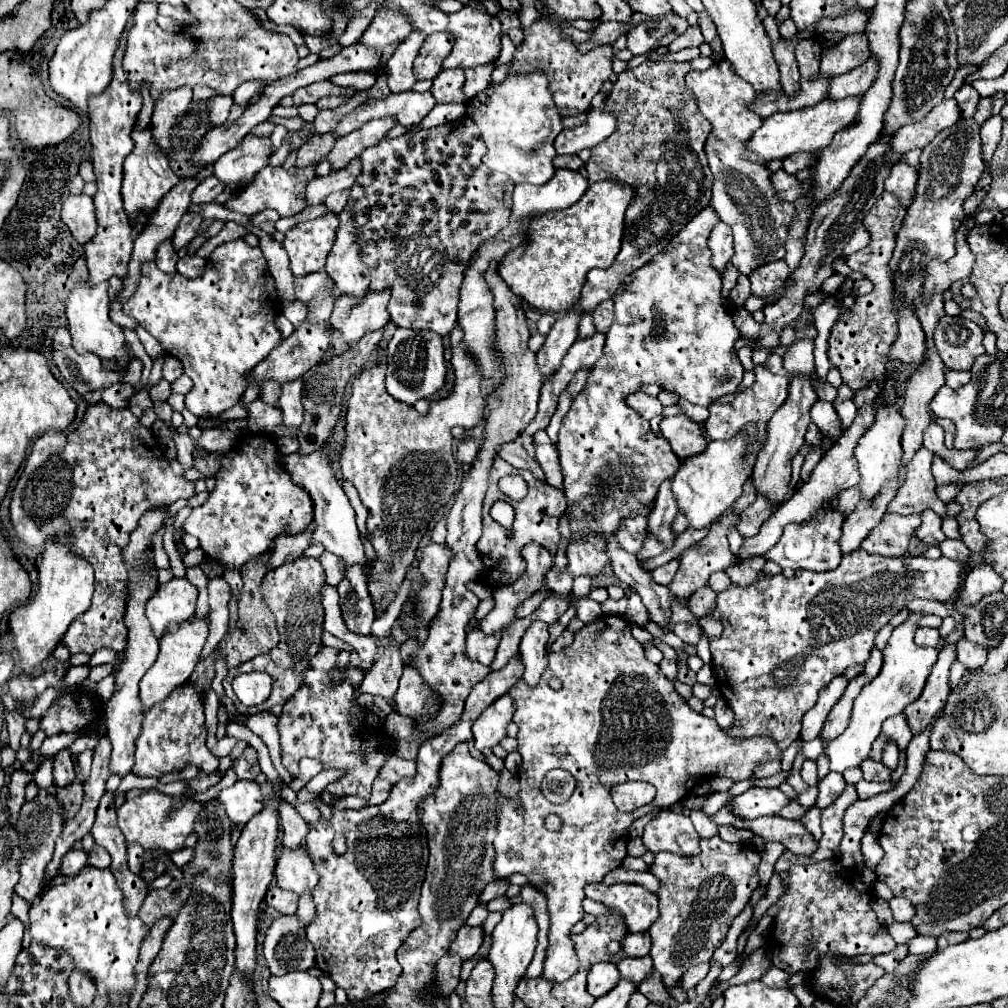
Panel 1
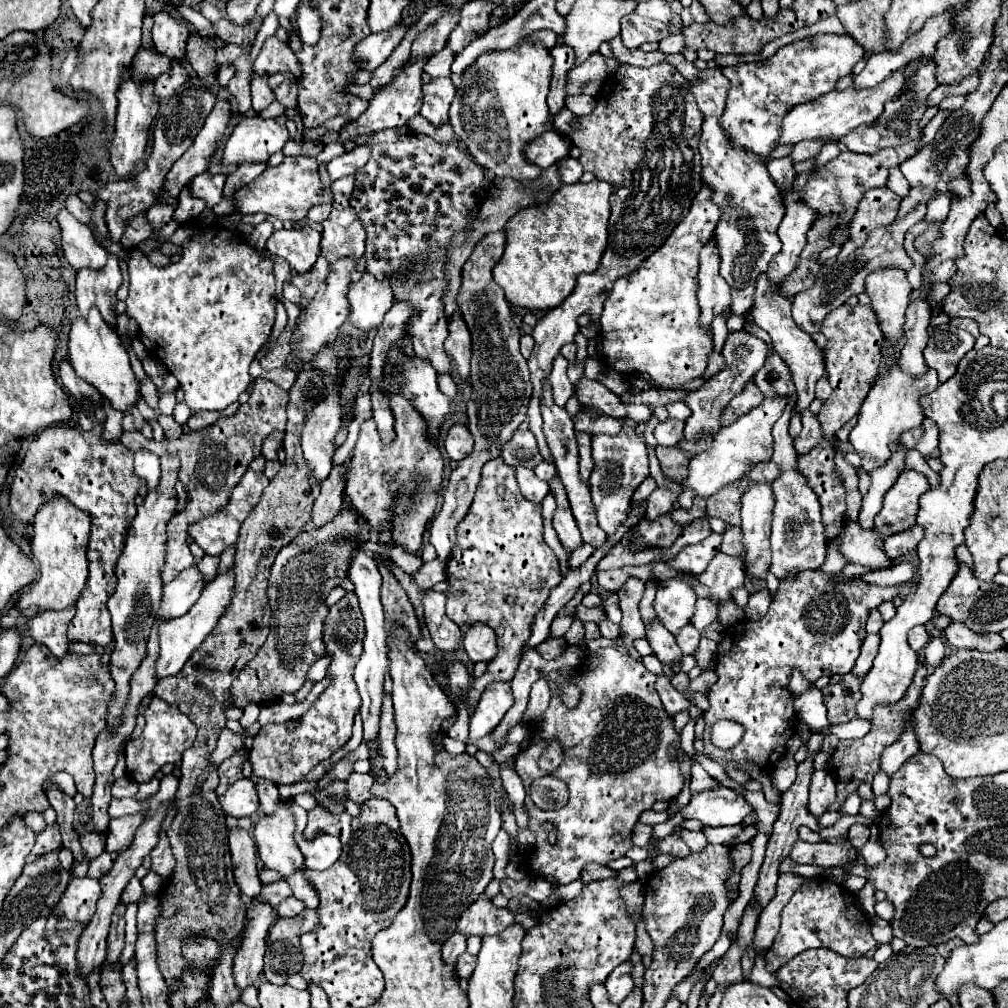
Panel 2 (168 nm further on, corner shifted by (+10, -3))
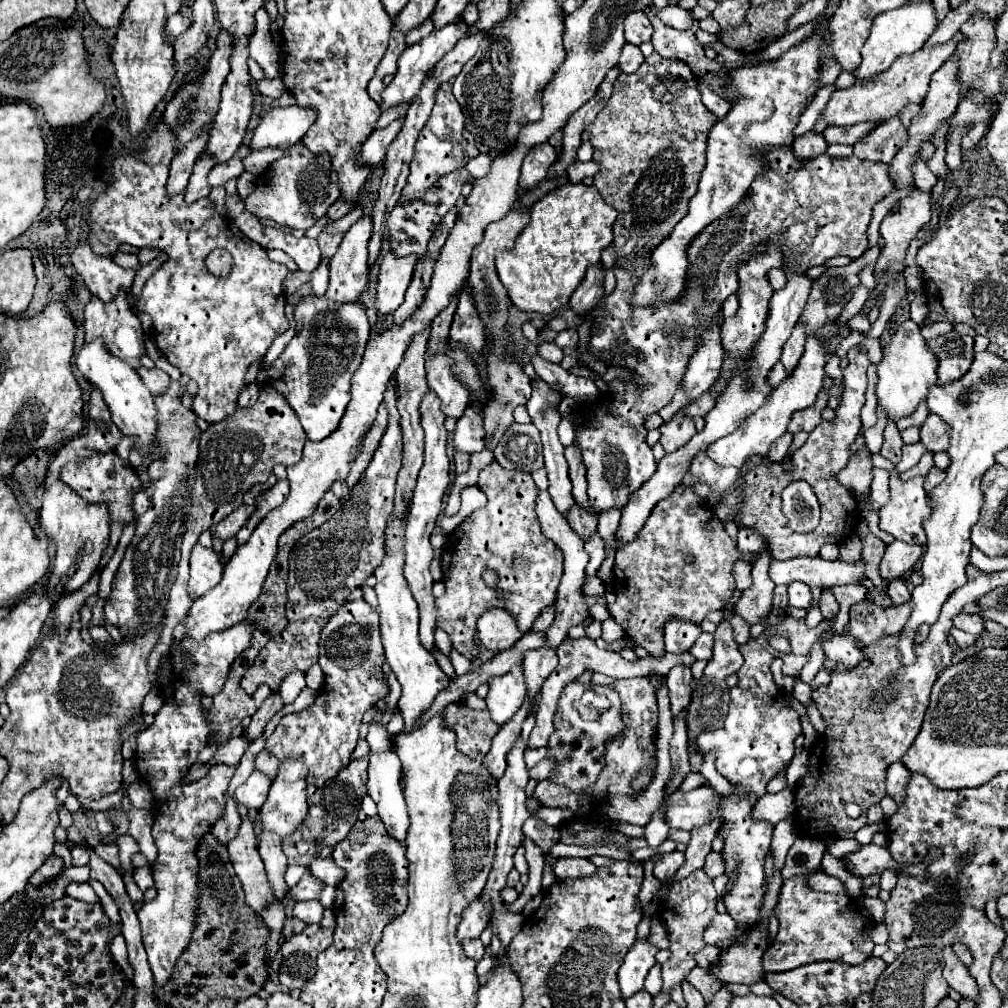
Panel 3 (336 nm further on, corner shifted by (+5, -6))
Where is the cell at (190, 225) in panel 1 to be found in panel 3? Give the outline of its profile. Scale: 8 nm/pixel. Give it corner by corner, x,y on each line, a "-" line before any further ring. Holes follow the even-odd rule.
204,153
200,155
200,159
194,165
192,177
188,181
188,189
186,189
186,201
194,203
200,197
208,197
210,195
210,185
208,185
208,173
210,169
216,165
216,161
212,161
212,157
204,157

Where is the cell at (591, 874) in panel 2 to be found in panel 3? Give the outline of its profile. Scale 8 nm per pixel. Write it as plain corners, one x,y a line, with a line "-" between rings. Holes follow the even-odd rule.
560,857
552,865
556,877
586,877
596,871
596,867
588,859
580,857

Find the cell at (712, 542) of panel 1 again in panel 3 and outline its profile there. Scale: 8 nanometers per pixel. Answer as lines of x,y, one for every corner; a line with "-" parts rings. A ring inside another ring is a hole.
670,619
664,629
666,651
668,653
688,651
700,633
702,633
700,625
694,625
690,621
682,621
682,619

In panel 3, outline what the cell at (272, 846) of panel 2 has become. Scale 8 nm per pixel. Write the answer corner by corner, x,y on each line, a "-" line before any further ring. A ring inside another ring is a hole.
282,761
272,781
266,803
260,809
262,827
276,831
280,837
290,835
308,813
306,803
308,767
302,761

